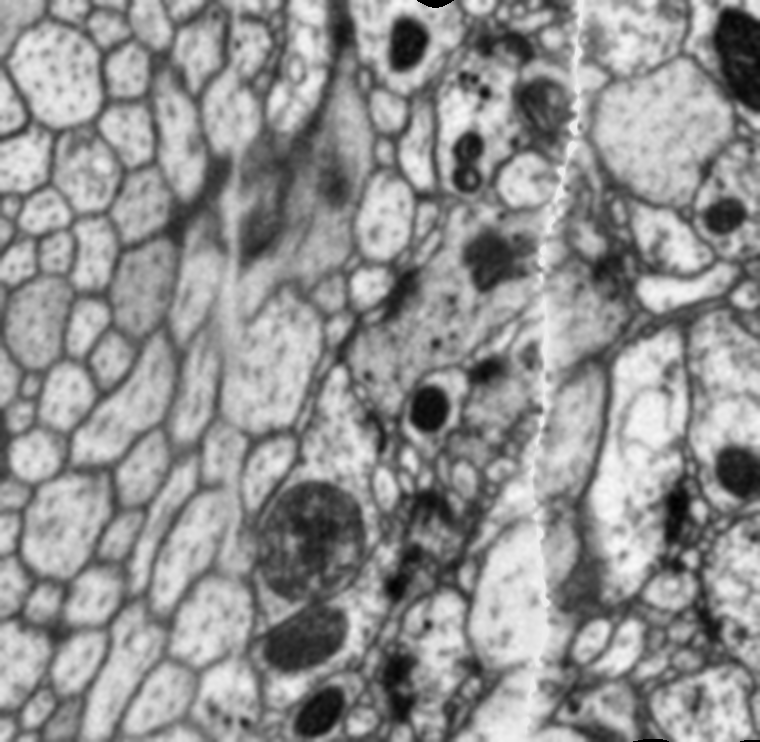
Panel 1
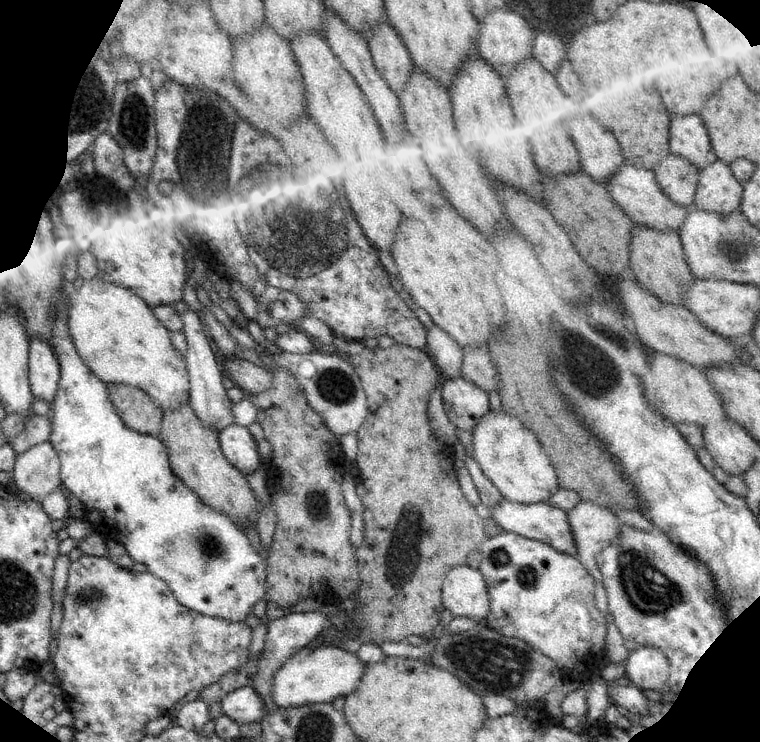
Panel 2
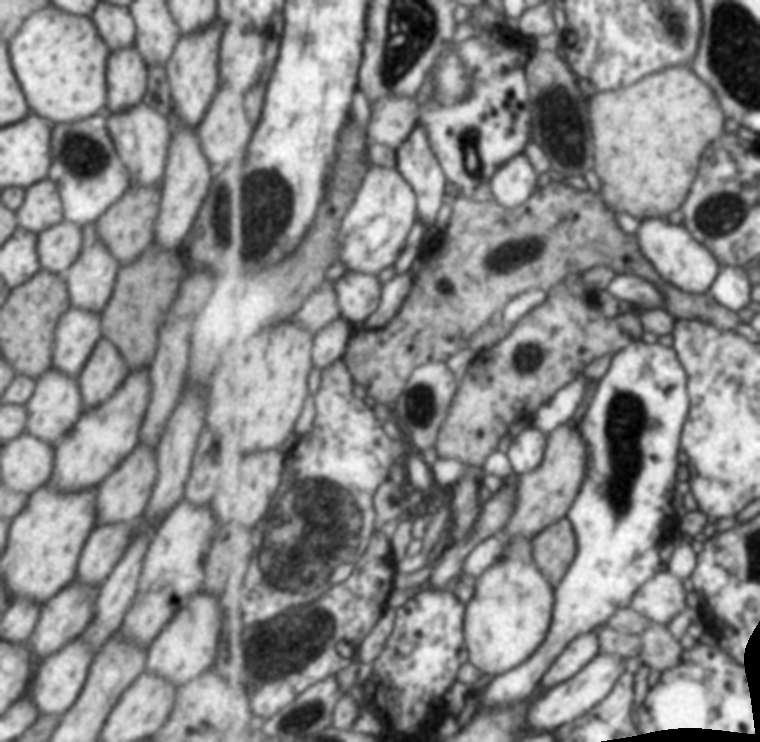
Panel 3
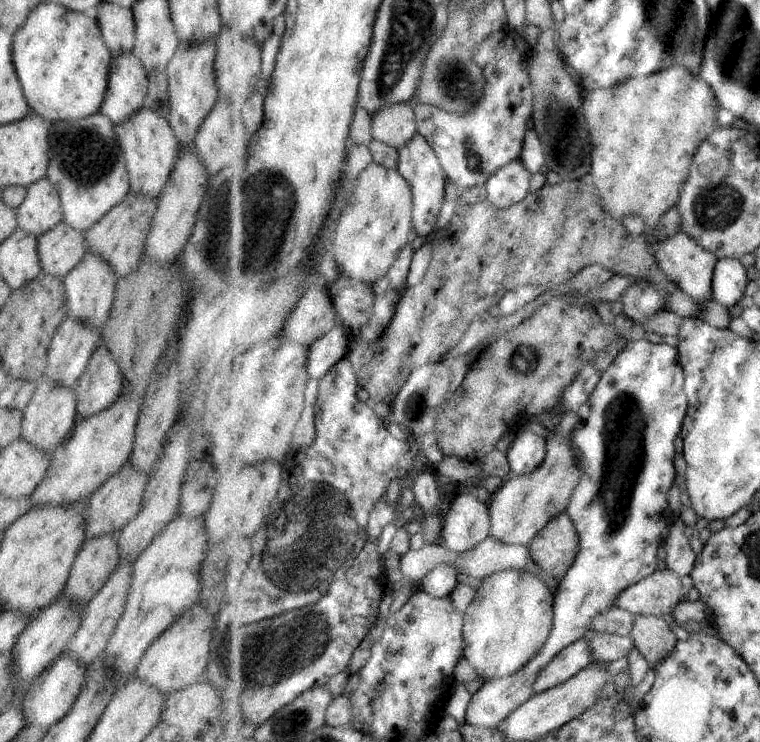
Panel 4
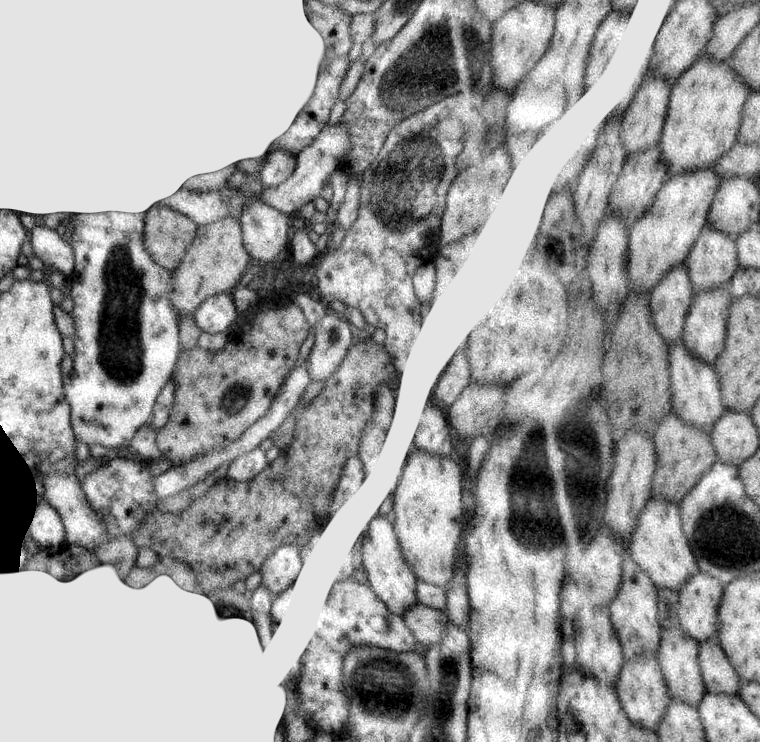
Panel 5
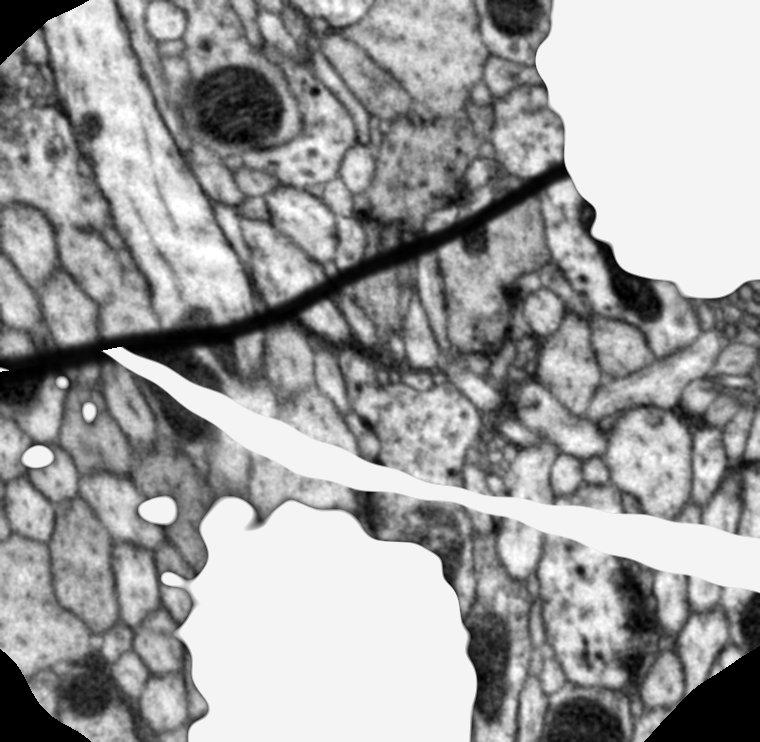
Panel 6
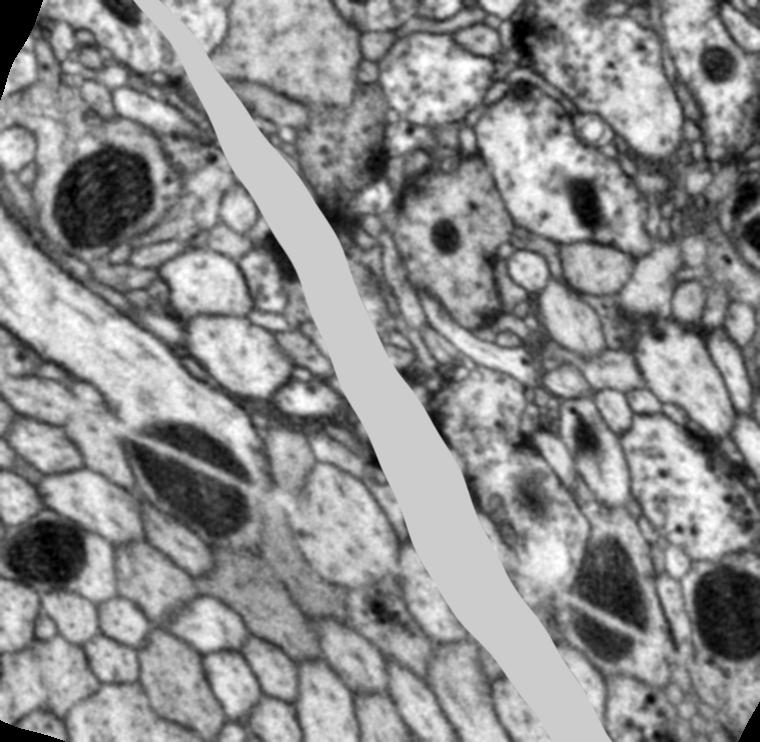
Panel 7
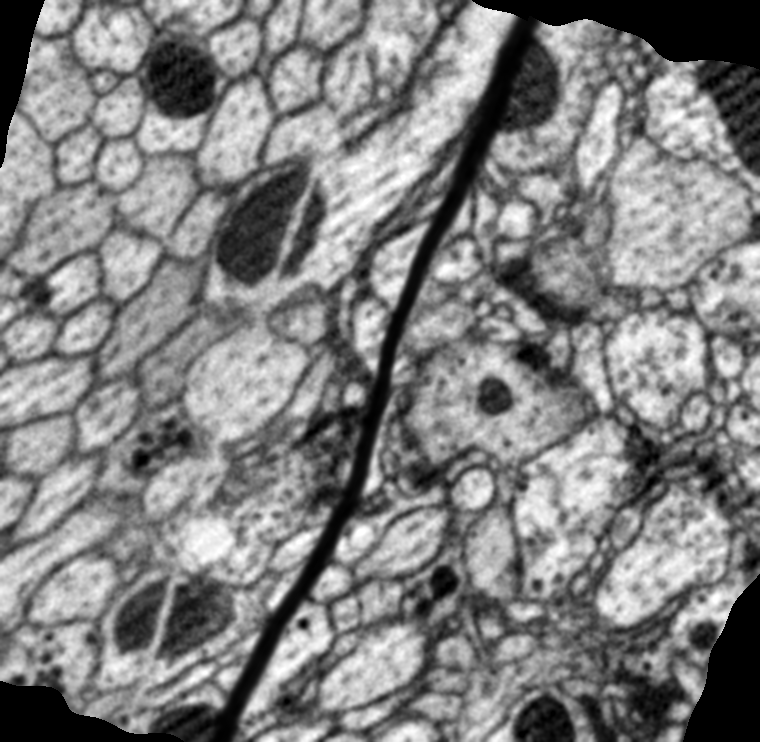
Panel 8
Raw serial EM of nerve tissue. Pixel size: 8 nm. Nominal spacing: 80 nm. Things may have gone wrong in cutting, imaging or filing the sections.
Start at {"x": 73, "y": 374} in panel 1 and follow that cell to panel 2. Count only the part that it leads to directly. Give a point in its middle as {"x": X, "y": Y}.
{"x": 538, "y": 104}

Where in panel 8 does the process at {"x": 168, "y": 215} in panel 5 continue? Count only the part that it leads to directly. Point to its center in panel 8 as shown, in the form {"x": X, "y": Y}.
{"x": 493, "y": 553}

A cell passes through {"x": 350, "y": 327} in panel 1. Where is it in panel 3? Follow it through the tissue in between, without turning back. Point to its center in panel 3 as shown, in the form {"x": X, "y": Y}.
{"x": 330, "y": 346}

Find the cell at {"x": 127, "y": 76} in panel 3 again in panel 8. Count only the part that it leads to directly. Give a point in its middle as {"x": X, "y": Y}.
{"x": 235, "y": 48}

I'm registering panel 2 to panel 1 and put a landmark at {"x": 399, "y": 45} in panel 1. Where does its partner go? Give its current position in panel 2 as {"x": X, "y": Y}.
{"x": 648, "y": 578}

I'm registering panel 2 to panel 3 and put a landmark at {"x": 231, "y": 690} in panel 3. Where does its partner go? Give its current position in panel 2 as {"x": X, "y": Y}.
{"x": 198, "y": 67}

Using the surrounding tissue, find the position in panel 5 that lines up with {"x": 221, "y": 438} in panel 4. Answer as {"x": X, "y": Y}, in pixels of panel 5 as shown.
{"x": 543, "y": 287}

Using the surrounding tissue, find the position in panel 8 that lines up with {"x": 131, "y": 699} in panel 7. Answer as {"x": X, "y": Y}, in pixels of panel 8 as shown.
{"x": 43, "y": 176}

